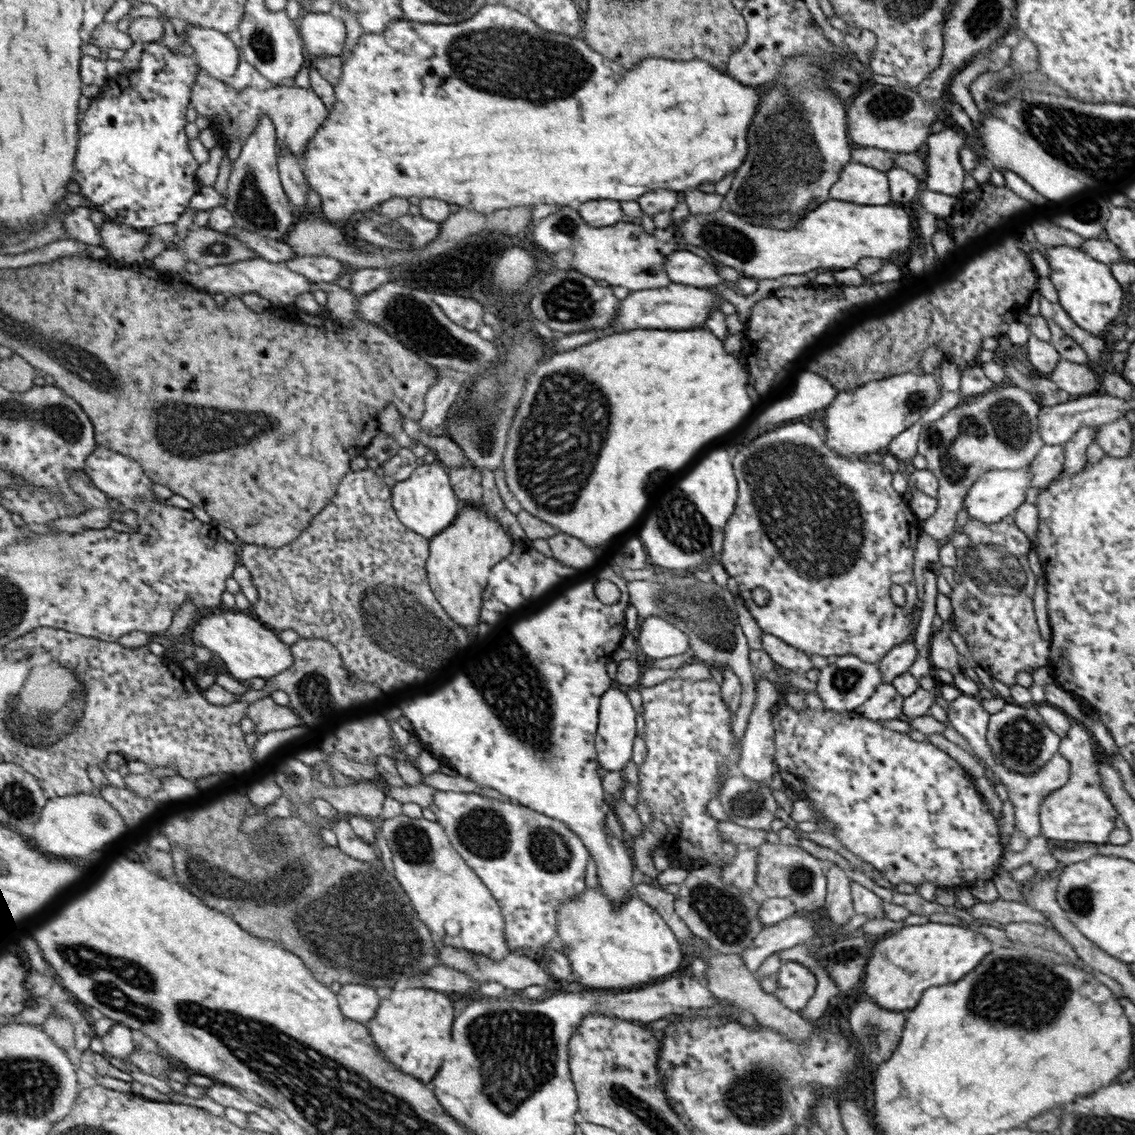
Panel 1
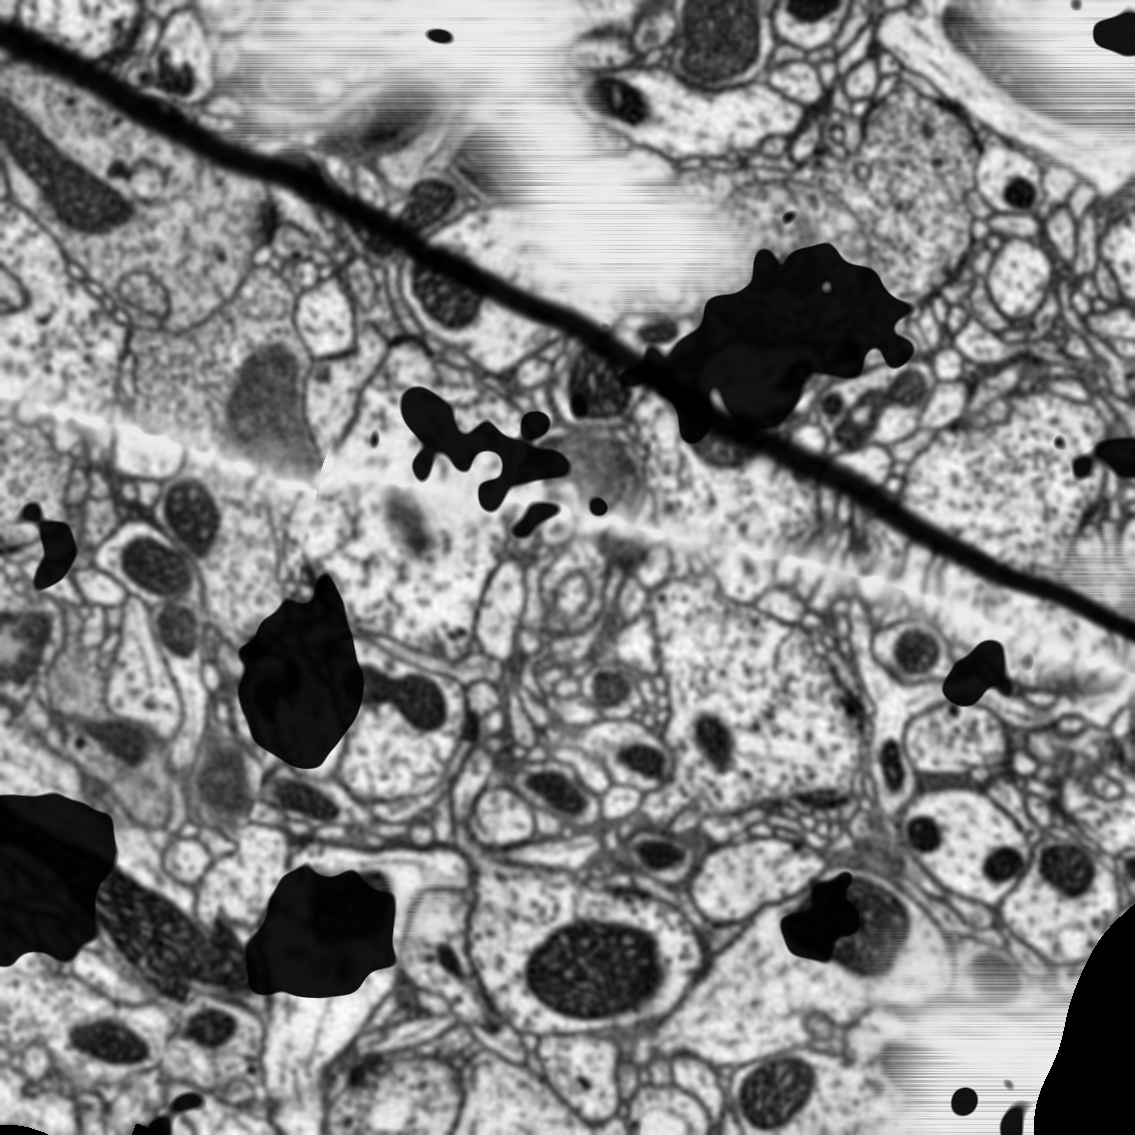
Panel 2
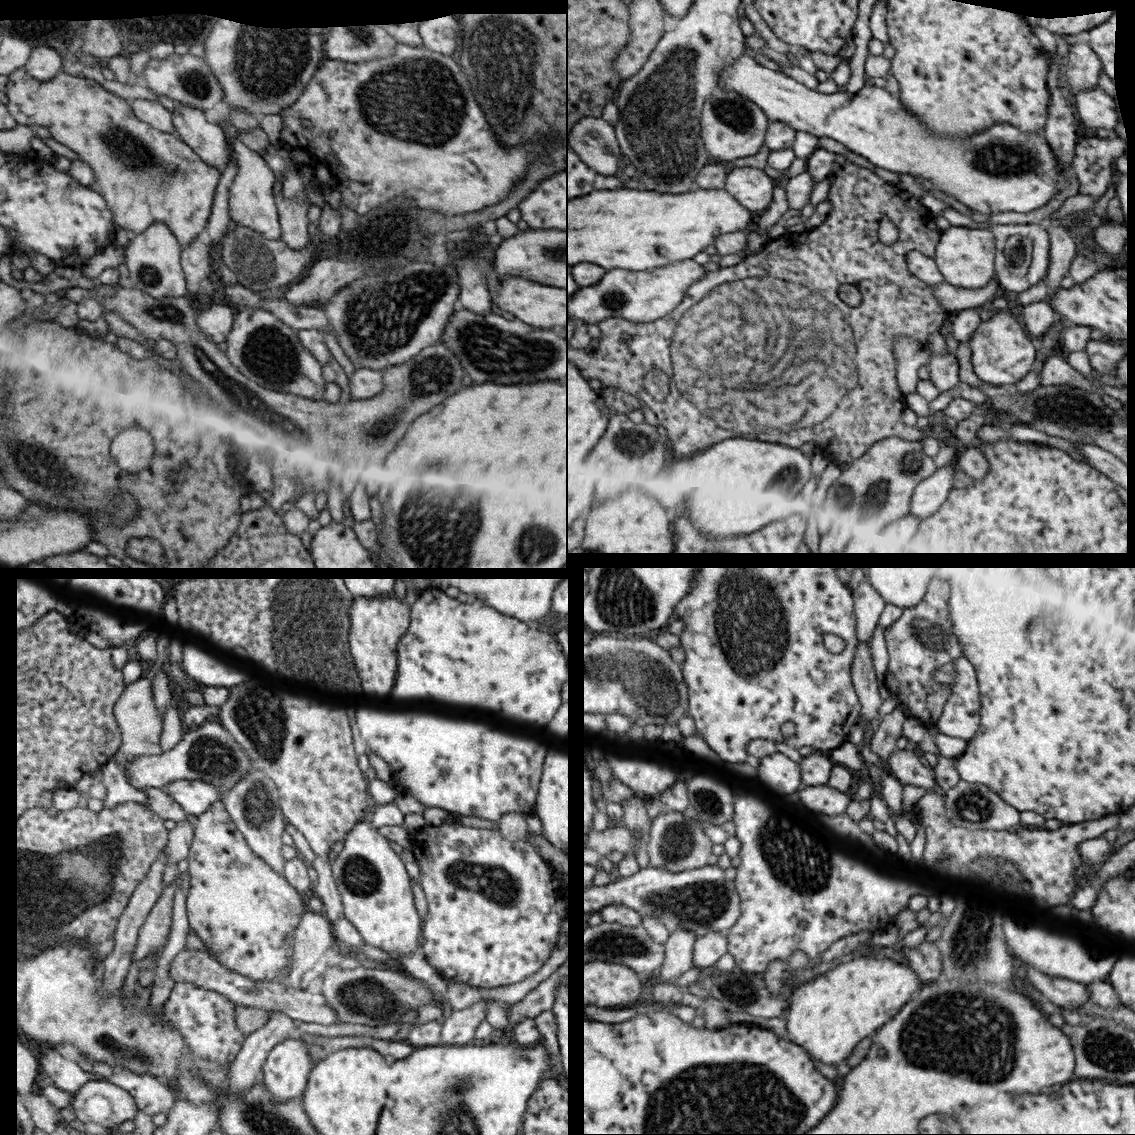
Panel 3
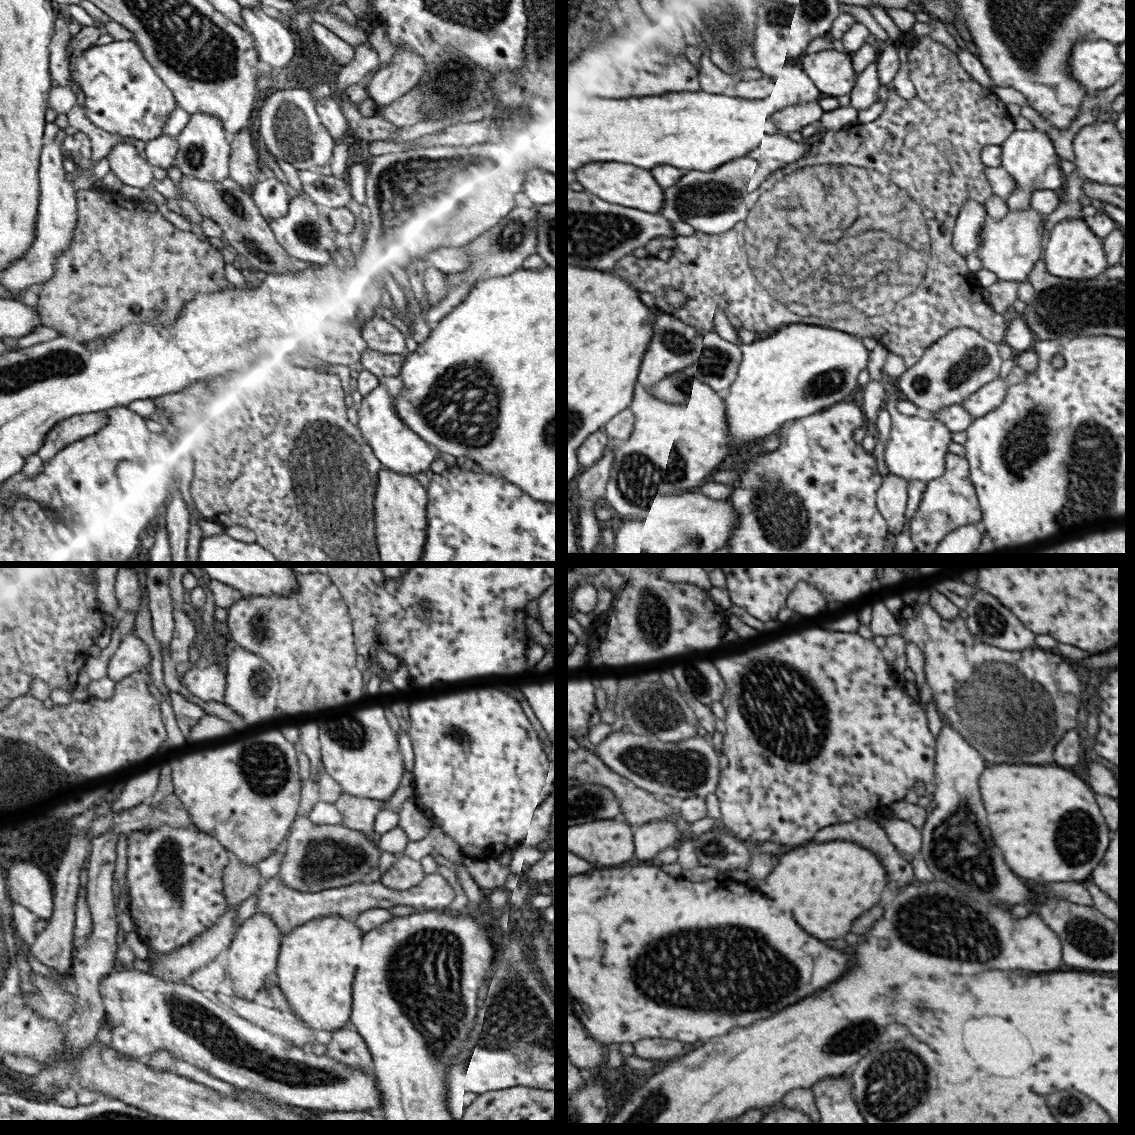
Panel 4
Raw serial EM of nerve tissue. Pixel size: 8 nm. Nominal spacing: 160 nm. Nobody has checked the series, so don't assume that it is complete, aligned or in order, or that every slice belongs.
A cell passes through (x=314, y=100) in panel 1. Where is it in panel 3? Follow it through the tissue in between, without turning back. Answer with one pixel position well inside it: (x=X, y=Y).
(x=150, y=178)

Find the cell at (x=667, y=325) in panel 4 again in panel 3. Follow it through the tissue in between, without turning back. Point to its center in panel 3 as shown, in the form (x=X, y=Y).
(x=626, y=452)

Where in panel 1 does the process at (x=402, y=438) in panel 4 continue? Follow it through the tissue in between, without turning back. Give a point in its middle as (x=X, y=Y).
(x=427, y=503)

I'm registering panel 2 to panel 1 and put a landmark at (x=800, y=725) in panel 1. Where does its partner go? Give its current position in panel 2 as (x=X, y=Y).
(x=694, y=608)

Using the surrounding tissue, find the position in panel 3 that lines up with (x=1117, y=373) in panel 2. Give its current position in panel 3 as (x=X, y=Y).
(x=1114, y=423)

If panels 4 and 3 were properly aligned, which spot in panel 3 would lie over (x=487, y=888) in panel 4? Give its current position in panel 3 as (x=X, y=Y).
(x=500, y=1026)

